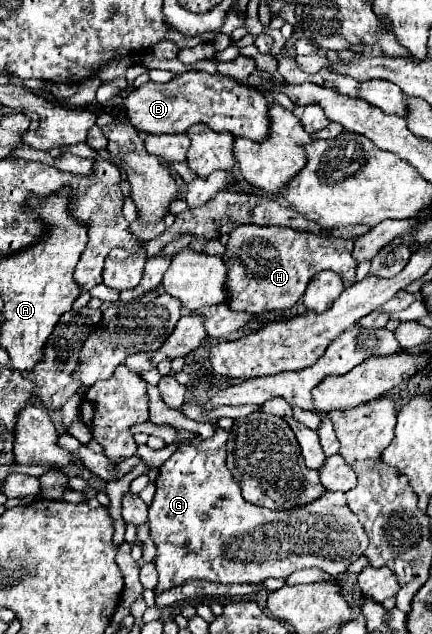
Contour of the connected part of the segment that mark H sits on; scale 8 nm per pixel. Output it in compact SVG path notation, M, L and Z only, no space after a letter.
M237 226L229 234L223 260L227 262L227 286L231 286L231 310L285 310L305 292L309 280L321 270L337 272L345 282L355 282L357 264L351 262L351 240L299 234L281 226Z

